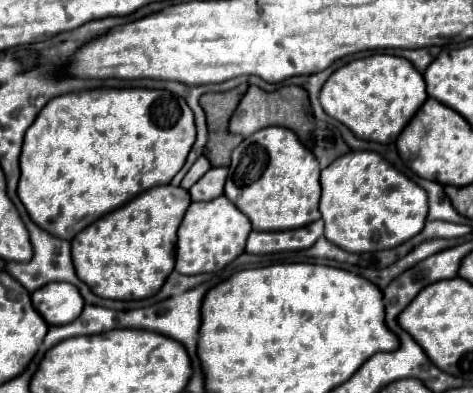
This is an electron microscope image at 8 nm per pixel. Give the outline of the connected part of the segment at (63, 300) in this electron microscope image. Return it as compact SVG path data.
M47 283L33 295L33 307L49 325L71 323L83 311L83 297L71 283Z

